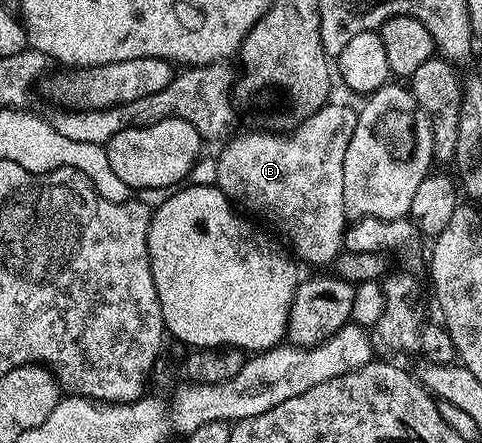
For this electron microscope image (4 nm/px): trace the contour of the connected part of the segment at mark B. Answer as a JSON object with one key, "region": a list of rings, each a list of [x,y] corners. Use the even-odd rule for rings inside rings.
{"region":[[[329,103],[285,134],[247,131],[241,137],[234,138],[221,151],[220,157],[215,158],[216,188],[221,189],[229,201],[241,210],[249,209],[254,216],[269,221],[292,244],[291,252],[301,262],[304,260],[308,265],[320,265],[316,267],[331,266],[344,249],[346,214],[342,199],[342,167],[346,163],[346,147],[350,147],[350,135],[354,135],[356,115],[355,108]]]}

